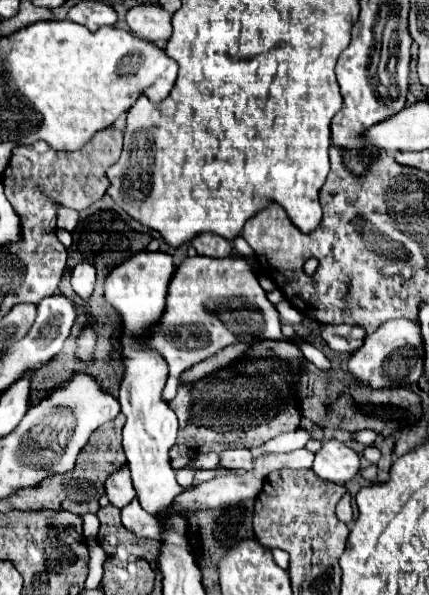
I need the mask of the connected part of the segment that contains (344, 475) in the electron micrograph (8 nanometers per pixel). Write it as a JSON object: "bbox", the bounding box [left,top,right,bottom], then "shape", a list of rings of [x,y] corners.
{"bbox":[312,439,360,483],"shape":[[[328,439],[316,453],[312,469],[322,479],[346,483],[360,471],[360,455],[346,443],[338,439]]]}

